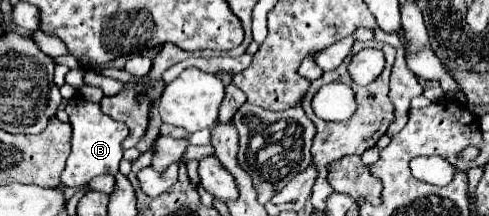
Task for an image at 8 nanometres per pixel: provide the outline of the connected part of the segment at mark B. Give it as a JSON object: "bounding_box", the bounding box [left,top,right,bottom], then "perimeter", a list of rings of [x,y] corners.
{"bounding_box":[61,96,129,190],"perimeter":[[[79,96],[69,100],[65,110],[67,110],[69,122],[73,126],[73,138],[71,138],[71,154],[67,158],[67,166],[61,174],[61,184],[79,190],[95,176],[101,176],[101,174],[115,176],[119,172],[119,162],[123,158],[121,142],[129,136],[127,124],[105,116],[99,110],[99,104],[87,102]]]}

